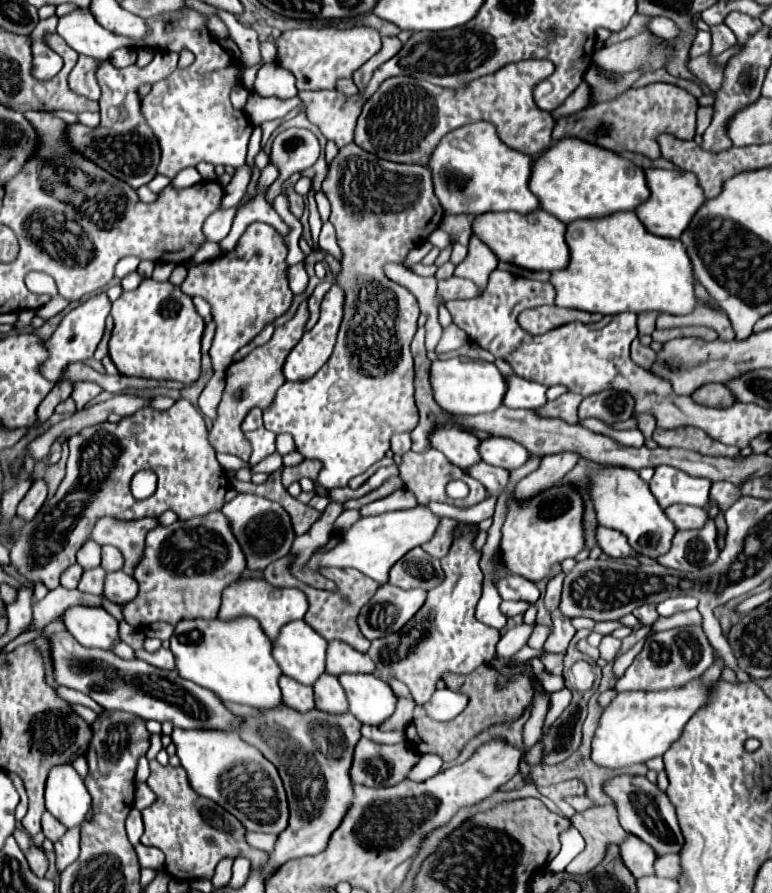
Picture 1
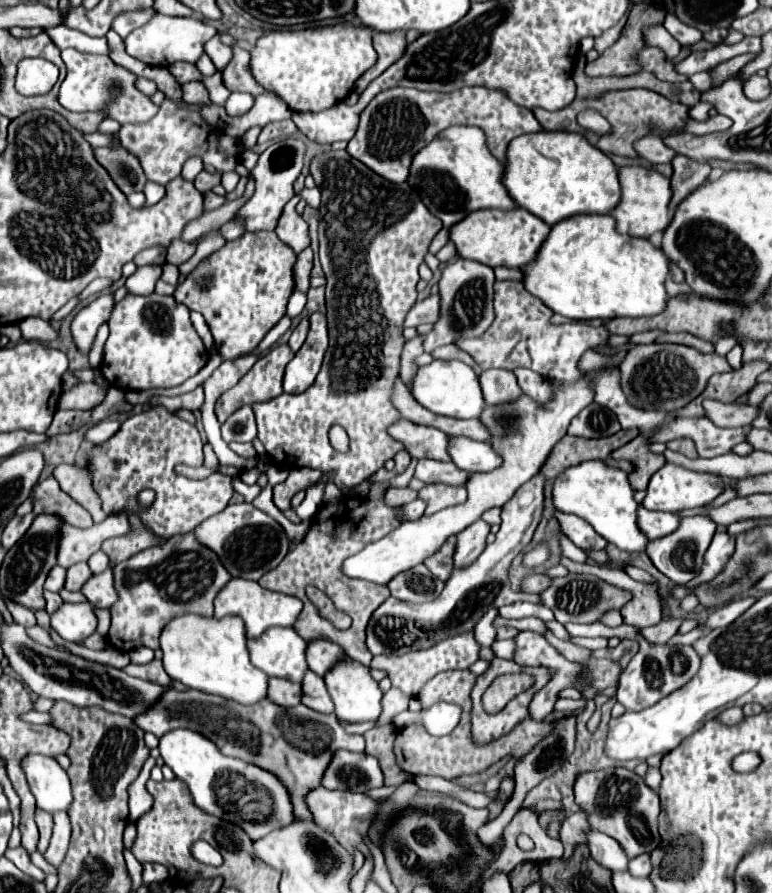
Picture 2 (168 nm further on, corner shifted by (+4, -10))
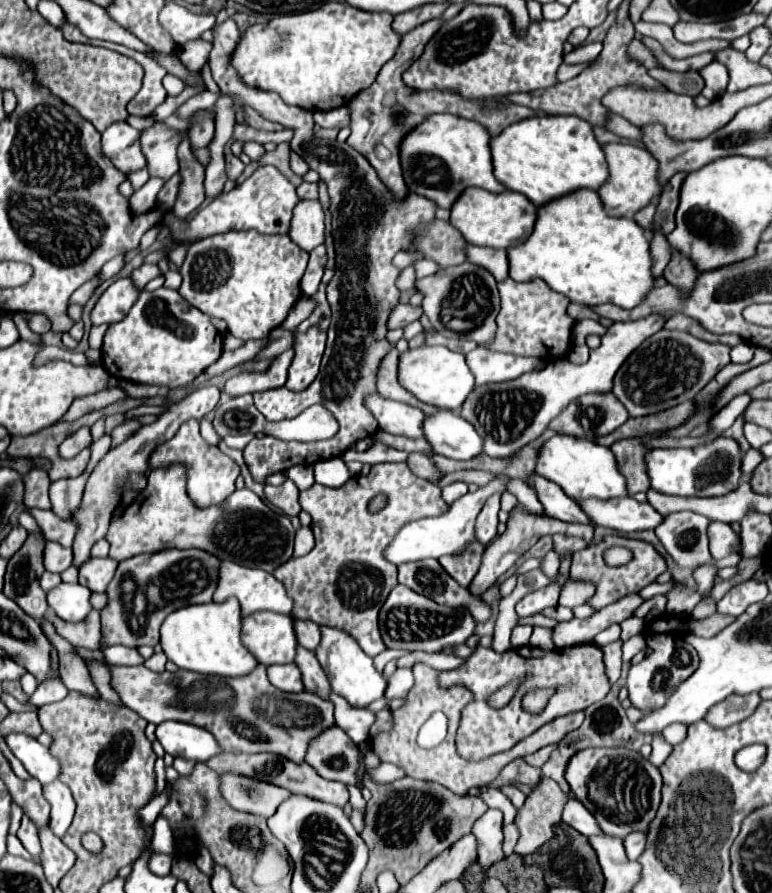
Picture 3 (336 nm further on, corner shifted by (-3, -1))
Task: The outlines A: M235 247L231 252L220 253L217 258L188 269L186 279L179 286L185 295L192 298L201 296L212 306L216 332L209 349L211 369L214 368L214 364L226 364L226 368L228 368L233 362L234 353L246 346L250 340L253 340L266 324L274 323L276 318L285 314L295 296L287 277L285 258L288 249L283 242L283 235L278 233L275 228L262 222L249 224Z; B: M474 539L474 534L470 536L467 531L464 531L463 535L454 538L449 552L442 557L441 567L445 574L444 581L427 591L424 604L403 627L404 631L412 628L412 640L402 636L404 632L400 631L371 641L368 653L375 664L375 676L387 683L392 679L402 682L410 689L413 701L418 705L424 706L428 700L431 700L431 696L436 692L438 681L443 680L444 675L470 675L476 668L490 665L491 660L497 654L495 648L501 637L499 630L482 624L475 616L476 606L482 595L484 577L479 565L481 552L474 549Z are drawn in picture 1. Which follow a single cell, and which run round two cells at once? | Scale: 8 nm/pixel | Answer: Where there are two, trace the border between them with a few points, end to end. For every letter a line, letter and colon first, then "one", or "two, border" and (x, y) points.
A: one
B: one

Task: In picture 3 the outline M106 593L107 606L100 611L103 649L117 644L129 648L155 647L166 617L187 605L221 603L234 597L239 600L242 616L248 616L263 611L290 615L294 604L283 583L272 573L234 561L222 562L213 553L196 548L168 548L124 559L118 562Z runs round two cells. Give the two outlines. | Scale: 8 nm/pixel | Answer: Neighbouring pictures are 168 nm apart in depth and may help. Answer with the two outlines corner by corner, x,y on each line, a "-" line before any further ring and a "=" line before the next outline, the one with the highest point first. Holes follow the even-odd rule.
168,548
161,552
139,554
118,562
115,576
107,587
107,606
100,611
102,648
117,644
129,648
155,647
160,642
160,627
170,613
185,608
187,605
213,602
221,564
222,559
213,556
213,553
196,548
=
225,561
221,564
218,585
213,594
213,602
221,603
230,597
239,600
242,616
263,611
290,615
294,604
283,583
275,579
272,573
262,571
262,569
245,567
234,561

